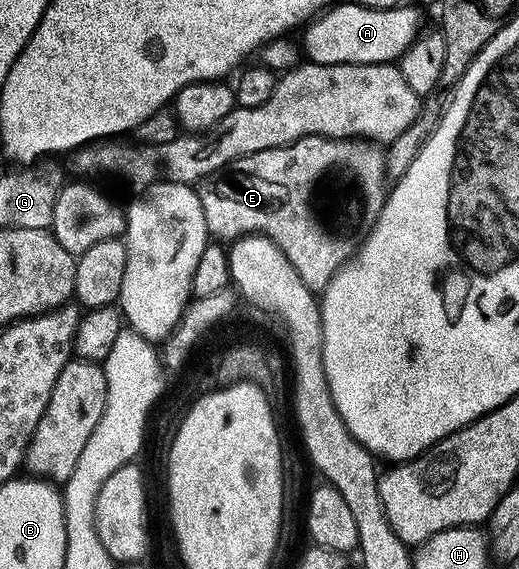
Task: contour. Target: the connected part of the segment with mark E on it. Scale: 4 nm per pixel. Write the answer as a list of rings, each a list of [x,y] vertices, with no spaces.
[[[301,137],[299,141],[293,141],[290,145],[276,147],[268,151],[260,151],[259,153],[236,159],[232,164],[226,165],[223,169],[218,169],[216,172],[209,173],[207,177],[202,178],[201,181],[197,182],[196,190],[199,199],[203,203],[204,215],[206,216],[206,231],[211,238],[233,243],[238,238],[247,235],[270,237],[282,248],[284,255],[288,255],[292,267],[296,267],[300,279],[304,279],[304,283],[308,288],[321,291],[338,274],[339,269],[358,252],[366,234],[378,222],[378,216],[388,196],[386,154],[381,144],[357,137]]]

